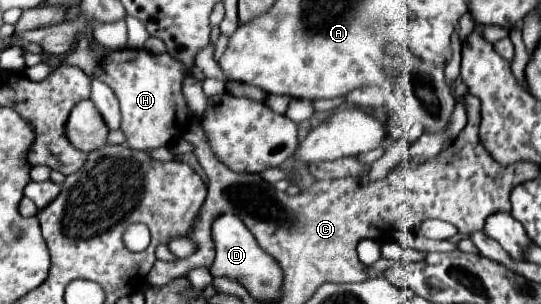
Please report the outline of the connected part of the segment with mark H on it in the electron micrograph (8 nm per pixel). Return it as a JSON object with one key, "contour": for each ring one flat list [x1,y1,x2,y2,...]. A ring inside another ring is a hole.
{"contour":[[96,48,100,54,100,70,96,70,96,78,106,82,122,108,122,130,126,134,126,144,138,150,154,150,160,146,168,146,170,140,178,138,188,124,188,104,182,94,182,82,188,76,188,68,172,58,170,54,152,54,148,50,104,50]]}

